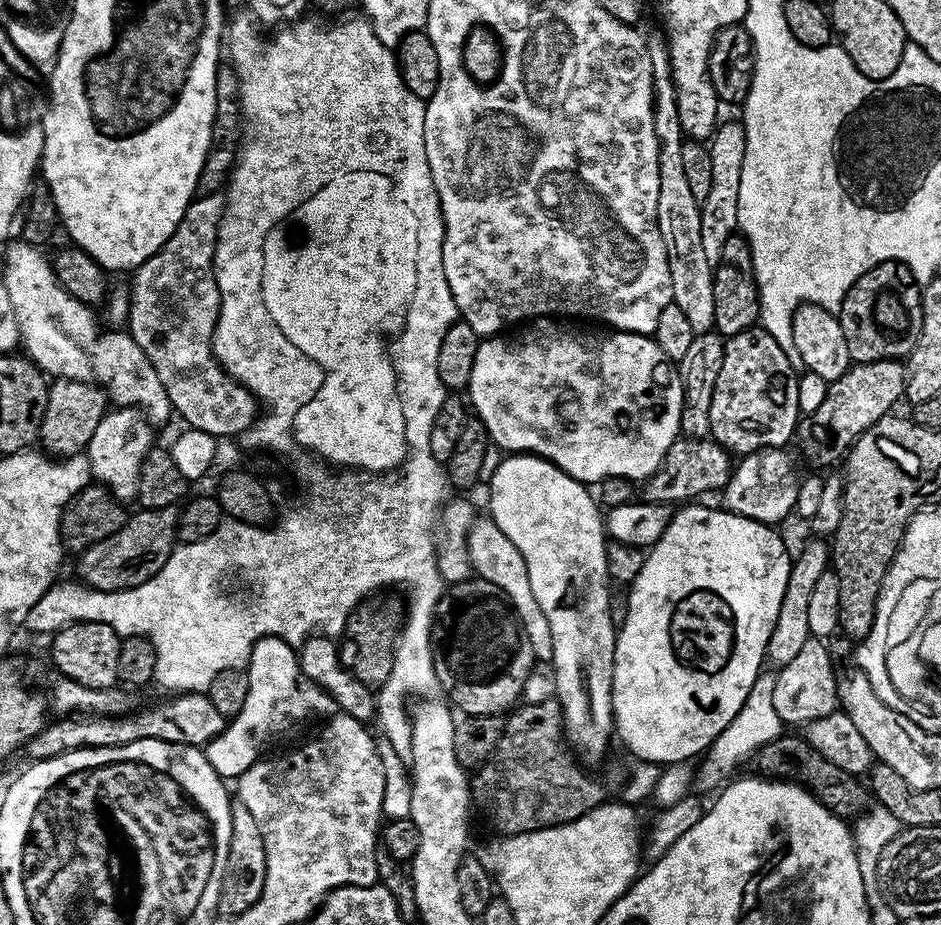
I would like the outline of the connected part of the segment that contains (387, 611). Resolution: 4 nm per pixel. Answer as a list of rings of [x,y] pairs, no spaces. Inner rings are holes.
[[[383,596],[365,599],[352,612],[338,644],[340,660],[349,674],[371,690],[379,689],[390,678],[390,672],[394,669],[396,642],[405,625],[405,601],[400,601],[396,596]]]

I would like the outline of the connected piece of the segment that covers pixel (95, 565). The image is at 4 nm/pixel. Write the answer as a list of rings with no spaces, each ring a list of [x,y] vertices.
[[[140,508],[129,515],[124,525],[110,534],[110,538],[102,538],[102,542],[94,542],[86,551],[79,553],[76,572],[79,583],[99,592],[125,592],[128,588],[137,588],[142,582],[154,578],[162,566],[170,558],[177,546],[176,527],[180,517],[180,508]]]

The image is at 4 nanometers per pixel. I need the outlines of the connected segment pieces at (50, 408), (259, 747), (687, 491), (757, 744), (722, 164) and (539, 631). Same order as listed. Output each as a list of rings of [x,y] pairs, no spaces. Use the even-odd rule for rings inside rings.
[[[53,379],[48,386],[48,401],[40,427],[39,447],[52,458],[67,458],[83,453],[90,438],[94,438],[94,430],[98,430],[98,422],[102,422],[105,411],[105,389],[77,380]]]
[[[264,636],[252,647],[246,671],[246,703],[237,716],[225,723],[224,732],[202,748],[210,766],[222,778],[241,776],[265,753],[275,749],[272,747],[283,736],[290,735],[303,720],[312,720],[315,716],[331,717],[338,708],[331,694],[321,689],[300,668],[297,649],[277,637]]]
[[[699,436],[677,438],[670,446],[670,450],[666,450],[660,469],[643,481],[643,499],[650,504],[676,506],[681,502],[692,502],[697,498],[704,498],[707,492],[719,493],[728,485],[733,467],[733,457],[717,440]]]
[[[768,670],[761,671],[754,686],[750,686],[750,694],[746,694],[746,702],[742,706],[742,710],[738,710],[738,714],[730,722],[730,726],[726,726],[726,730],[722,730],[722,734],[718,734],[718,738],[714,738],[711,748],[703,753],[702,759],[699,761],[699,763],[701,762],[700,769],[696,772],[698,791],[715,793],[717,790],[723,789],[733,779],[732,771],[746,756],[751,757],[761,746],[770,743],[771,740],[777,740],[782,734],[778,710],[774,710],[772,701],[773,679],[771,671],[769,673]]]
[[[739,119],[717,123],[716,131],[707,145],[711,161],[710,194],[700,206],[702,218],[702,246],[706,250],[706,258],[715,261],[722,254],[722,246],[726,246],[726,238],[737,231],[738,222],[738,185],[742,183],[742,158],[746,158],[746,134],[743,123]]]
[[[490,518],[483,519],[473,519],[468,535],[468,549],[475,575],[480,575],[481,581],[499,590],[512,605],[516,617],[520,619],[520,625],[526,630],[526,638],[530,638],[533,657],[540,662],[551,661],[554,638],[550,638],[550,622],[546,622],[546,614],[542,614],[542,606],[538,606],[538,598],[534,598],[534,590],[530,590],[530,574],[526,574],[526,562],[522,562],[522,554],[518,554],[514,542],[510,542],[510,538],[498,530],[495,522]]]

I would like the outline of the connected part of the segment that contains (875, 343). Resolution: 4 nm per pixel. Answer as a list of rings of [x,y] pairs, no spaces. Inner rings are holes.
[[[896,260],[882,262],[857,278],[838,309],[853,364],[900,360],[912,353],[918,334],[922,334],[921,291],[911,270]]]

